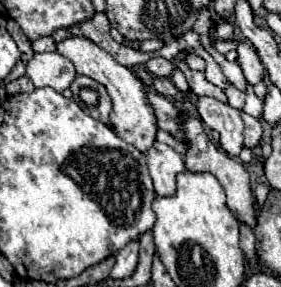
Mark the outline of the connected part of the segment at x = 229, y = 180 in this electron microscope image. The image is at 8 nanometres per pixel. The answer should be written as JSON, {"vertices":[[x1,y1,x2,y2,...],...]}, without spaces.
{"vertices":[[189,116,189,118,181,118,183,126,195,126,187,132,187,144,189,144,189,152,185,156,185,166,187,170,191,172,209,172,209,174,215,174,215,178,219,180,219,184,223,186,225,194,227,194,227,206,229,210,235,214,235,218,243,224,247,224,249,228,255,228,255,198,253,198,253,190,251,190,251,184,249,184,249,174,247,170,243,168,241,162,237,160,231,160,227,156,225,150,219,150,211,138,207,136,205,128,203,128,203,122,197,118,197,116]]}

